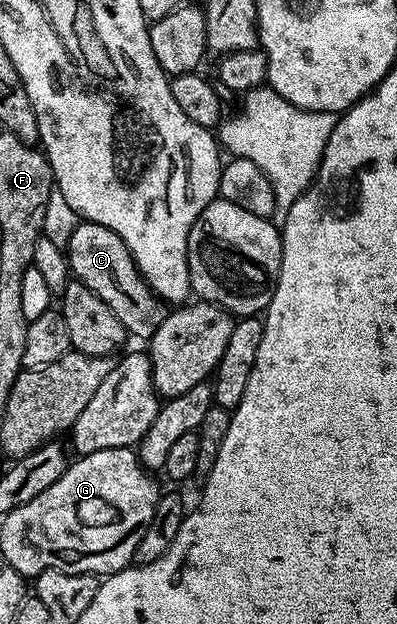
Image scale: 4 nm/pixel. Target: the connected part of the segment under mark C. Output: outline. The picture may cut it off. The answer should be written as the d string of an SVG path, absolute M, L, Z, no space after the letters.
M78 222L75 233L67 248L69 270L76 282L87 285L119 317L130 336L138 335L141 341L148 341L163 325L167 314L166 304L145 283L141 270L135 265L133 254L127 245L111 229L98 223Z

